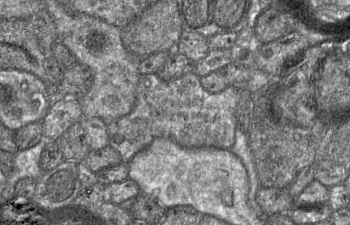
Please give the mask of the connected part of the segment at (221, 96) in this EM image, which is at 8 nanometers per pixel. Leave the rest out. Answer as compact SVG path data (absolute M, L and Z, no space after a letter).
M188 71L184 75L171 80L164 80L157 73L140 76L133 110L129 114L107 123L109 146L120 153L123 162L128 163L136 153L147 148L154 139L159 137L169 137L183 147L231 149L235 142L236 109L240 90L228 85L221 92L211 93L202 86L200 78L194 71Z

